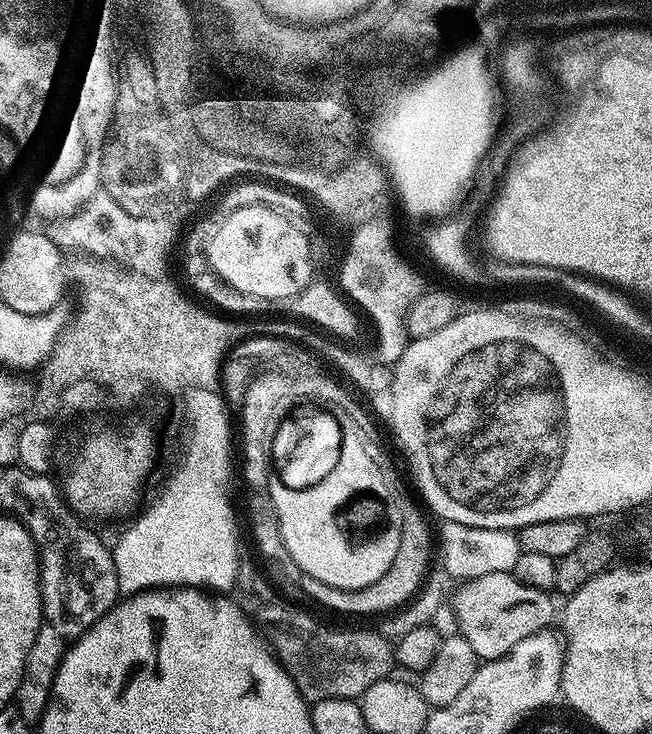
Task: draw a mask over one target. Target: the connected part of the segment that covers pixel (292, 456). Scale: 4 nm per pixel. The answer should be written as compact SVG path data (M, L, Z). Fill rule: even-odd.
M316 406L312 410L301 416L289 415L286 422L280 425L278 439L273 446L272 466L284 486L305 489L313 481L332 476L338 454L344 453L344 427L340 421L322 407Z

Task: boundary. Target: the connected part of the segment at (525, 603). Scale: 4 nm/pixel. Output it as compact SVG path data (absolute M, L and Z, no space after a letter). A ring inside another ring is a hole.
M511 572L482 574L482 578L463 581L452 600L452 612L456 615L459 635L474 646L474 654L481 661L496 660L505 656L522 638L543 632L552 620L552 596L542 590L534 590L513 576Z

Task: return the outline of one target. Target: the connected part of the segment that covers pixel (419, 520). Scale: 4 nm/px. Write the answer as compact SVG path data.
M419 507L408 508L408 512L400 517L402 522L402 530L398 538L398 548L400 556L394 554L394 562L390 562L390 570L386 570L386 574L382 574L382 578L378 578L378 582L374 582L365 588L335 588L326 582L318 582L318 578L301 574L298 578L298 586L304 591L305 597L310 601L317 600L324 608L329 608L332 612L345 612L348 616L376 616L381 614L392 614L397 610L404 608L420 592L426 583L426 577L429 575L430 565L433 563L432 552L434 556L434 532L428 529L428 524L424 521L423 511Z

